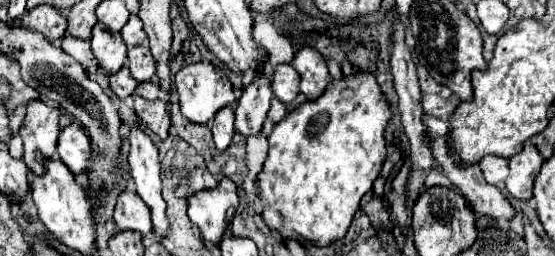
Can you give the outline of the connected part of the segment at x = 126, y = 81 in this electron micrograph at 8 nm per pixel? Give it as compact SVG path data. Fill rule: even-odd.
M126 66L120 68L118 74L112 74L112 76L110 76L110 88L112 88L112 92L114 92L120 100L124 100L126 96L130 96L130 94L134 92L136 84L138 84L138 82L130 76L130 70L128 70Z

